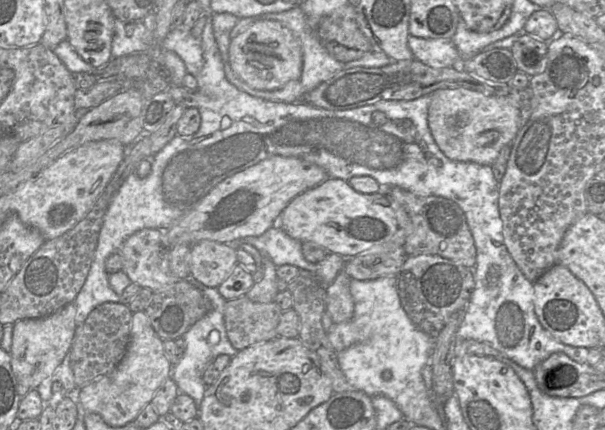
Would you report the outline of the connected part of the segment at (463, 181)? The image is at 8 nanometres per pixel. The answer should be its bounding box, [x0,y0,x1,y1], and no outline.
[73,21,587,370]

